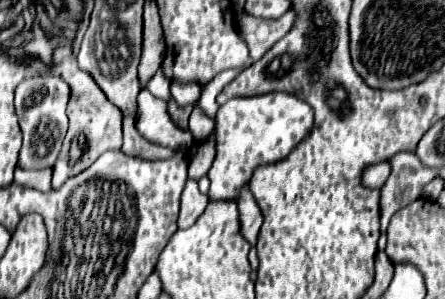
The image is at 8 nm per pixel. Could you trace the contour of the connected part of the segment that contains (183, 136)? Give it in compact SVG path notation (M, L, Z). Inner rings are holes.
M141 90L139 94L137 130L149 142L165 148L189 150L195 143L189 130L182 130L171 122L167 114L167 102L155 98L149 90Z

